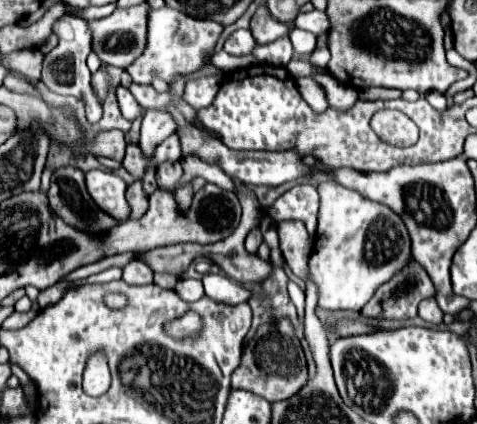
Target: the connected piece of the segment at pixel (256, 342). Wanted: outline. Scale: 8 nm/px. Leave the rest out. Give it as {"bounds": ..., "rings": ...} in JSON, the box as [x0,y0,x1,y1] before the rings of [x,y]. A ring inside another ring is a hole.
{"bounds":[231,317,307,403],"rings":[[[283,317],[281,321],[277,321],[277,333],[275,323],[259,325],[255,335],[243,349],[241,365],[231,375],[231,387],[251,391],[255,395],[265,397],[271,403],[277,403],[297,395],[305,385],[307,385],[307,361],[299,337],[295,335],[293,323],[287,317]]]}

